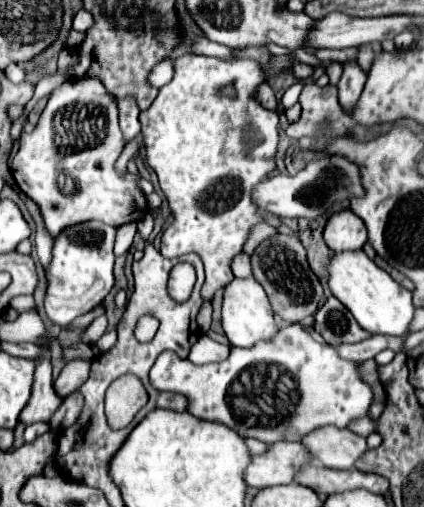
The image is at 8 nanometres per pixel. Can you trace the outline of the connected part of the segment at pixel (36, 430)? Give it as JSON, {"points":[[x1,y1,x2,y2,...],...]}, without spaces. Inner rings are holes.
{"points":[[34,423,32,425,29,425,25,428,23,437,24,437,24,441,26,443,31,443,32,441,34,441,34,439,42,434,44,434,45,432,50,430,50,424,49,423]]}

